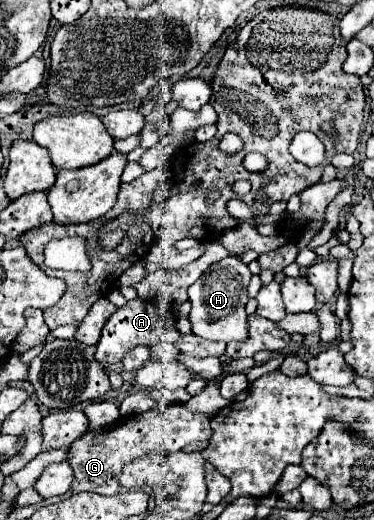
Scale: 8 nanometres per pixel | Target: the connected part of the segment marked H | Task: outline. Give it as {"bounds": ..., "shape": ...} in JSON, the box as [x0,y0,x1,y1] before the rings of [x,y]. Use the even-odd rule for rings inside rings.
{"bounds":[187,256,251,340],"shape":[[[229,256],[215,264],[211,264],[203,276],[187,290],[189,302],[191,302],[191,330],[205,338],[205,340],[245,340],[247,338],[247,314],[245,304],[249,300],[247,296],[247,284],[251,280],[251,270],[247,264],[241,262],[241,258]]]}

